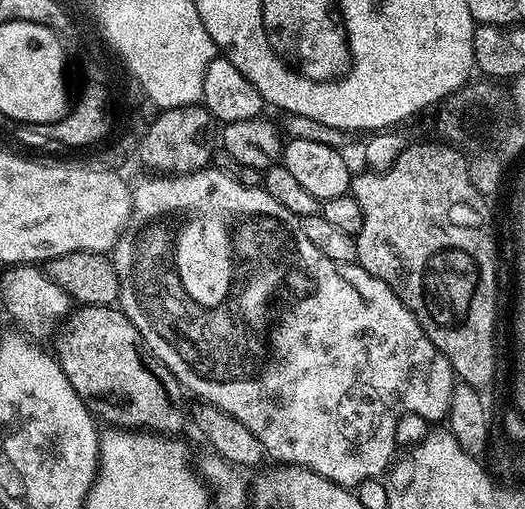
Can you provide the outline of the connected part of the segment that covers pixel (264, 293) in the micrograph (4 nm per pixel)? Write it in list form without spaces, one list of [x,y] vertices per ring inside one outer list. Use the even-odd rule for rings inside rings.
[[[214,167],[200,169],[197,173],[148,176],[152,177],[144,177],[137,185],[133,184],[131,186],[132,210],[130,211],[130,219],[126,223],[126,227],[118,235],[116,246],[110,251],[112,266],[118,275],[118,307],[127,315],[130,323],[134,323],[134,327],[138,327],[138,331],[142,335],[148,350],[180,380],[181,386],[189,394],[197,393],[197,398],[200,401],[208,401],[214,407],[226,411],[226,415],[234,415],[234,419],[238,419],[238,423],[242,423],[242,427],[249,429],[250,435],[254,435],[254,439],[258,439],[258,443],[262,443],[265,454],[269,458],[273,457],[271,459],[273,462],[286,465],[301,465],[339,485],[357,487],[356,485],[370,480],[371,477],[383,478],[387,474],[394,458],[397,456],[396,424],[399,423],[400,417],[406,416],[407,413],[413,413],[414,416],[421,417],[424,421],[436,421],[432,423],[440,423],[447,418],[448,400],[452,397],[454,384],[452,364],[446,359],[446,355],[442,355],[438,351],[438,347],[434,347],[434,343],[430,343],[430,339],[426,335],[426,331],[422,331],[418,319],[414,319],[414,315],[404,306],[402,299],[398,299],[398,295],[394,295],[394,291],[390,291],[390,287],[386,287],[386,283],[382,283],[382,279],[374,279],[374,275],[370,275],[358,263],[339,265],[330,259],[326,259],[326,255],[322,255],[322,251],[318,251],[318,247],[314,247],[314,243],[310,243],[310,239],[306,239],[306,235],[302,232],[302,227],[300,226],[300,218],[291,214],[282,203],[278,203],[277,199],[272,198],[263,187],[259,189],[242,187],[242,183],[234,183],[234,179],[222,175],[222,171],[218,171]]]

